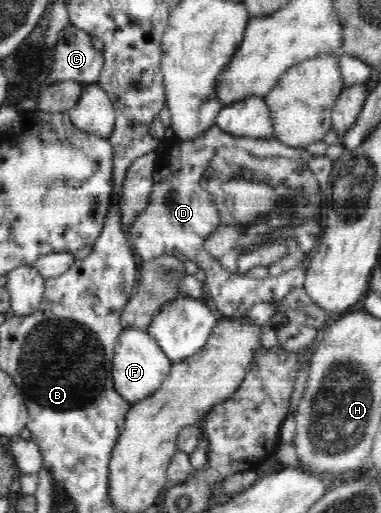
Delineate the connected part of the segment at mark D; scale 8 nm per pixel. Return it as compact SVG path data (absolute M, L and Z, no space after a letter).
M217 124L211 125L204 133L203 136L198 136L197 138L194 138L193 140L181 140L178 141L178 143L172 143L169 146L166 146L165 152L162 152L161 155L156 160L156 165L154 168L154 181L153 181L153 187L152 191L147 203L147 206L134 218L134 221L131 223L129 227L130 231L130 239L129 243L131 245L132 251L135 254L140 255L140 257L143 259L143 262L146 260L154 259L155 257L160 257L161 255L169 255L179 258L180 261L195 261L197 263L197 267L199 269L202 269L204 271L206 279L206 292L212 299L212 304L214 307L214 310L217 311L219 315L222 316L228 316L228 317L240 317L240 316L246 316L246 313L248 313L249 309L259 301L264 302L278 302L281 299L284 299L292 291L294 288L303 287L305 284L305 270L307 269L308 265L310 265L310 254L313 252L313 249L315 248L316 244L318 243L318 239L324 235L324 228L326 227L326 211L322 211L322 207L324 205L332 205L332 183L330 183L330 173L332 173L332 166L333 161L327 158L327 156L312 156L309 152L306 152L306 149L304 147L295 148L290 147L288 145L284 145L280 141L276 140L270 140L266 138L262 139L254 139L250 137L236 137L232 134L224 132L224 130L220 129Z

